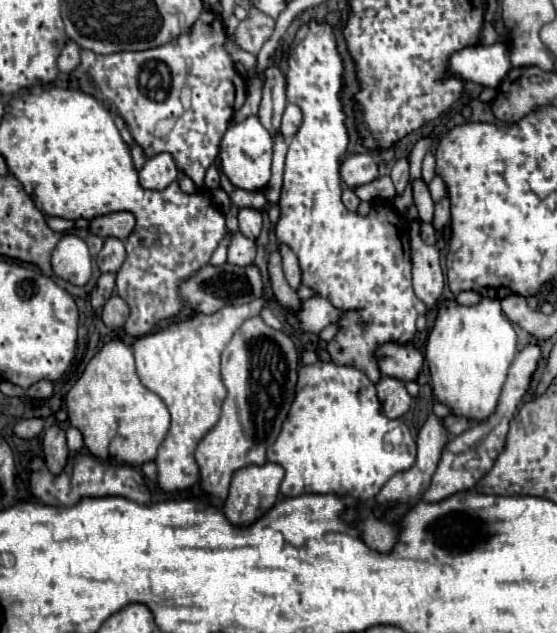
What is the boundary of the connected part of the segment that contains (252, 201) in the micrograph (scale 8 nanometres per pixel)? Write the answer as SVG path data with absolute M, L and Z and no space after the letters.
M222 175L222 181L220 181L220 187L228 193L230 201L238 207L254 207L254 209L264 209L266 207L266 197L262 191L244 191L244 189L238 189L238 187L232 187L232 183Z

